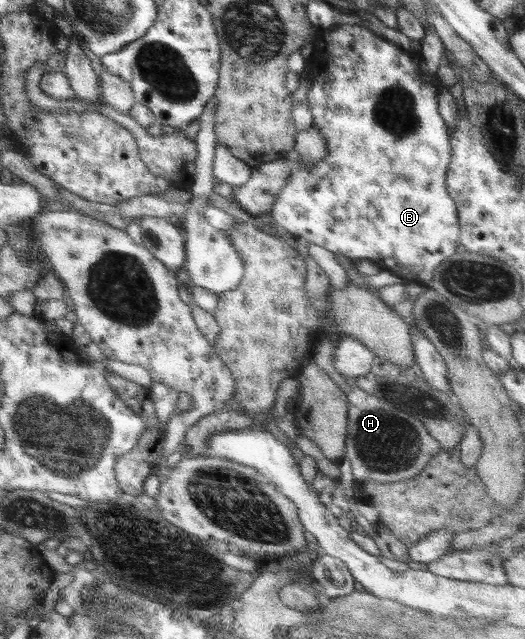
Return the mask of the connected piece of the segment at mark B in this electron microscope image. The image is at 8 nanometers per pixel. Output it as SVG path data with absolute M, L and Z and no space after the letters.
M355 24L355 51L345 49L345 55L339 57L339 61L331 61L331 67L325 67L312 77L306 103L314 125L323 135L327 143L327 156L312 163L310 169L299 167L291 171L287 184L283 186L277 201L273 204L271 218L281 227L287 229L295 238L303 238L308 243L324 247L333 253L337 252L352 258L354 261L368 259L383 270L395 273L406 283L429 284L433 277L433 271L444 263L451 255L457 252L457 244L460 242L460 229L458 224L458 211L455 201L451 199L446 189L446 174L451 159L451 145L449 143L448 126L443 117L438 113L438 86L435 85L435 75L431 75L429 69L421 57L413 52L405 51L397 44L387 41L375 34L375 29L369 29L363 25Z

